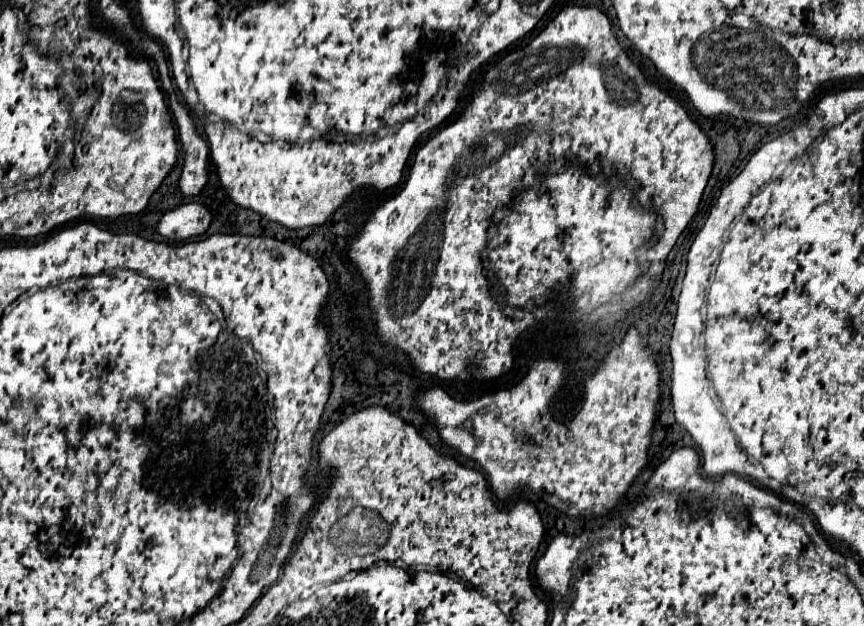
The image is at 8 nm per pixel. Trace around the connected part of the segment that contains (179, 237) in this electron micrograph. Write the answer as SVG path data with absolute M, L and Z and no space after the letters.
M183 204L163 214L157 232L169 242L185 242L209 230L211 212L201 204Z

